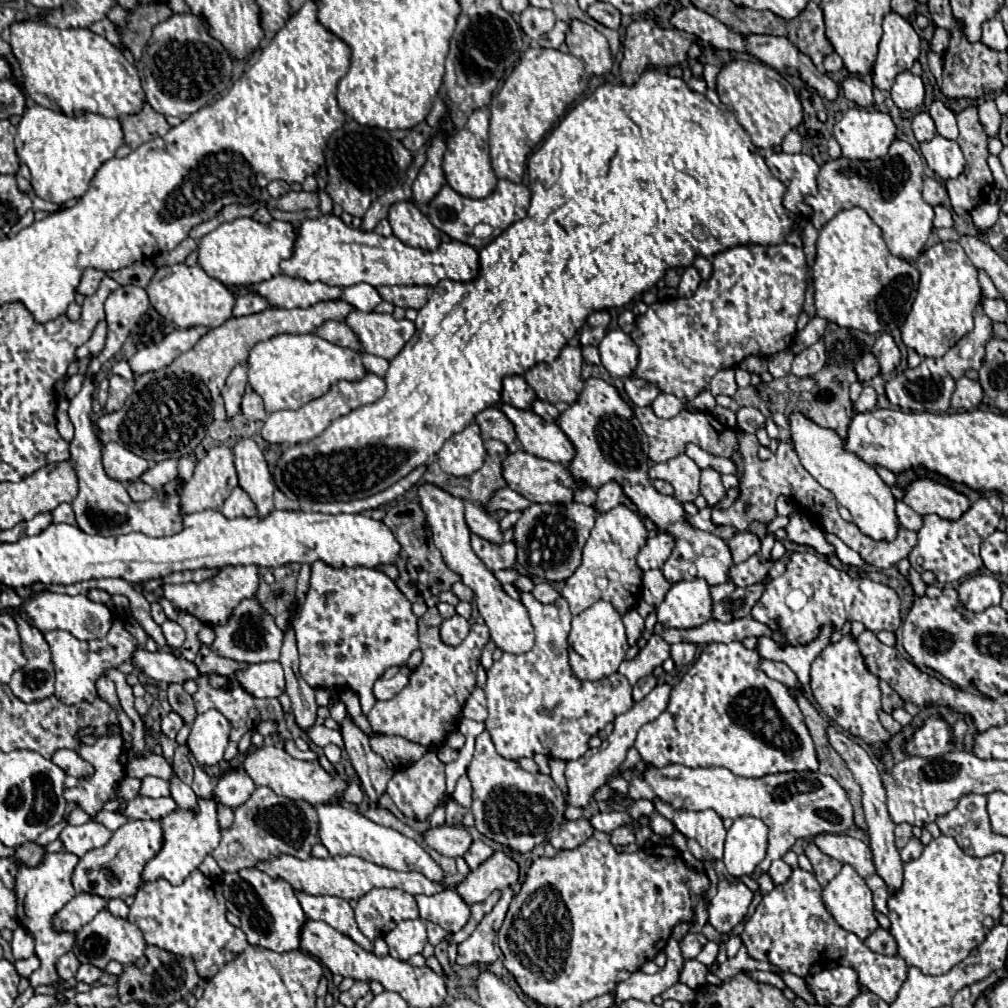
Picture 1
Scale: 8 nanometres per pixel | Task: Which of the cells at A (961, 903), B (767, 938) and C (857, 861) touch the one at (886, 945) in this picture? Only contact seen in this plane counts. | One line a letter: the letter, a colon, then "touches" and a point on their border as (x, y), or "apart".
A: touches (895, 940)
B: touches (876, 951)
C: apart

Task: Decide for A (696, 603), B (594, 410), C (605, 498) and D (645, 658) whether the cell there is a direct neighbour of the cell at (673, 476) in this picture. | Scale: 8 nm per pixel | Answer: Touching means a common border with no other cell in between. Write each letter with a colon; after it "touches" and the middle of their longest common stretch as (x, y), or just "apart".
A: apart
B: touches (649, 474)
C: apart
D: apart

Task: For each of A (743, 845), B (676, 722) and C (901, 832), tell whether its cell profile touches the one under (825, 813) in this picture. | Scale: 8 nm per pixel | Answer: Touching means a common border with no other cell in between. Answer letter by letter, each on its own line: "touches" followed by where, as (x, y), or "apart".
A: touches (766, 836)
B: touches (728, 769)
C: apart

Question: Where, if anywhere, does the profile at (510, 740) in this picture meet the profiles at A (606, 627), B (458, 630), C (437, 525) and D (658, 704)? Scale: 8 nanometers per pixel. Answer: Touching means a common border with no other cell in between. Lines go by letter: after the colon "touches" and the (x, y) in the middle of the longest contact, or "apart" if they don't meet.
A: touches (570, 666)
B: apart
C: touches (532, 628)
D: touches (625, 712)

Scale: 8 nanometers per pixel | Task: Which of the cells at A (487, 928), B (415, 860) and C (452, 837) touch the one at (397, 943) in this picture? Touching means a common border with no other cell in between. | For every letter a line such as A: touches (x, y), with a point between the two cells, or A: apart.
A: apart
B: apart
C: apart

